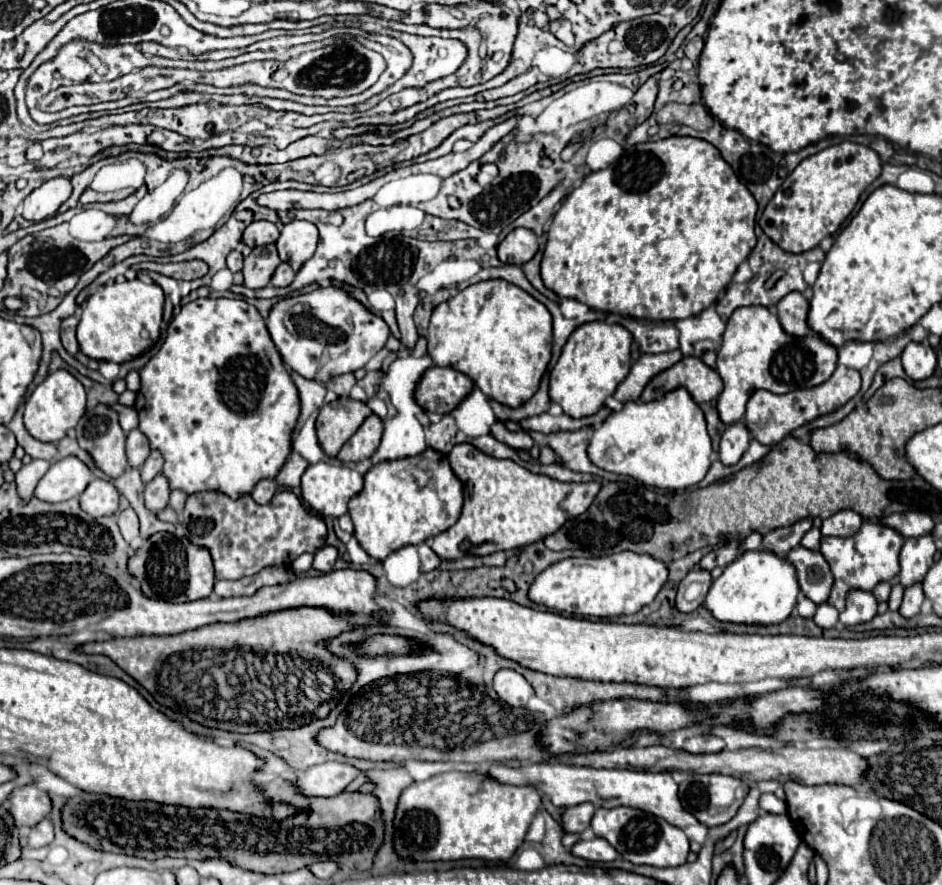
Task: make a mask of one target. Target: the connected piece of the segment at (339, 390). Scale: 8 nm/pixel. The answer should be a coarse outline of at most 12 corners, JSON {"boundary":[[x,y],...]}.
{"boundary":[[353,373],[337,375],[325,383],[329,391],[347,397],[355,377]]}

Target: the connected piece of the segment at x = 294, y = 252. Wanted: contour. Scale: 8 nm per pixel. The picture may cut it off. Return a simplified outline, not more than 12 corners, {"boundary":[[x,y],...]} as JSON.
{"boundary":[[289,221],[279,257],[299,269],[313,257],[319,233],[311,221]]}

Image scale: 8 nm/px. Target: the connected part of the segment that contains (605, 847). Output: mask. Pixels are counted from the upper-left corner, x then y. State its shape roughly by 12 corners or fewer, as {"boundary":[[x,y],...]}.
{"boundary":[[601,837],[577,841],[571,853],[595,863],[615,861],[617,851]]}

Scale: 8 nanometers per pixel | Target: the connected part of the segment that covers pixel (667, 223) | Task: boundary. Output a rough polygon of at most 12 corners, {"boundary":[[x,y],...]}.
{"boundary":[[639,143],[587,175],[541,277],[689,317],[757,241],[719,149]]}

